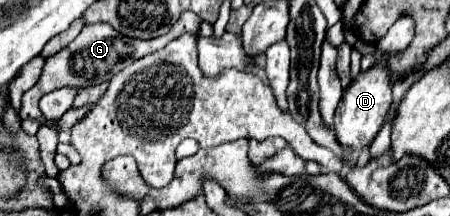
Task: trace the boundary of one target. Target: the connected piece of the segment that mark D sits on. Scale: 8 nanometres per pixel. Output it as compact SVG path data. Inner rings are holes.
M375 63L369 71L357 75L351 85L345 89L345 95L335 111L335 123L333 123L333 131L335 131L335 139L337 143L345 149L343 155L343 163L347 163L349 167L357 165L357 159L361 155L361 151L371 145L371 141L375 139L375 135L381 131L387 113L391 109L391 81L389 81L389 73L387 73L387 65L383 63Z

